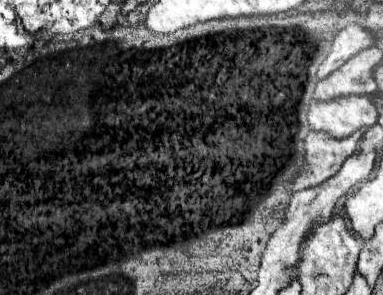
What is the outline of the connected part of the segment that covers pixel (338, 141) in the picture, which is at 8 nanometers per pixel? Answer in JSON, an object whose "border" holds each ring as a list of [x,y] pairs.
{"border":[[[367,128],[357,130],[347,138],[331,138],[331,134],[311,132],[307,136],[307,158],[305,170],[291,182],[291,190],[303,190],[317,186],[339,172],[339,166],[357,150],[357,142],[363,138]]]}

